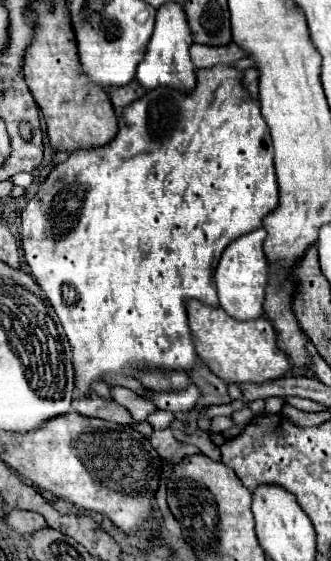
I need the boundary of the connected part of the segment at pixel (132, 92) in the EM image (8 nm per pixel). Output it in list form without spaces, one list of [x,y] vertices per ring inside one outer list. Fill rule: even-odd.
[[[136,79],[128,85],[128,87],[116,87],[116,91],[110,91],[110,101],[114,105],[116,111],[122,111],[126,105],[134,103],[136,99],[140,99],[146,91],[136,83]]]

